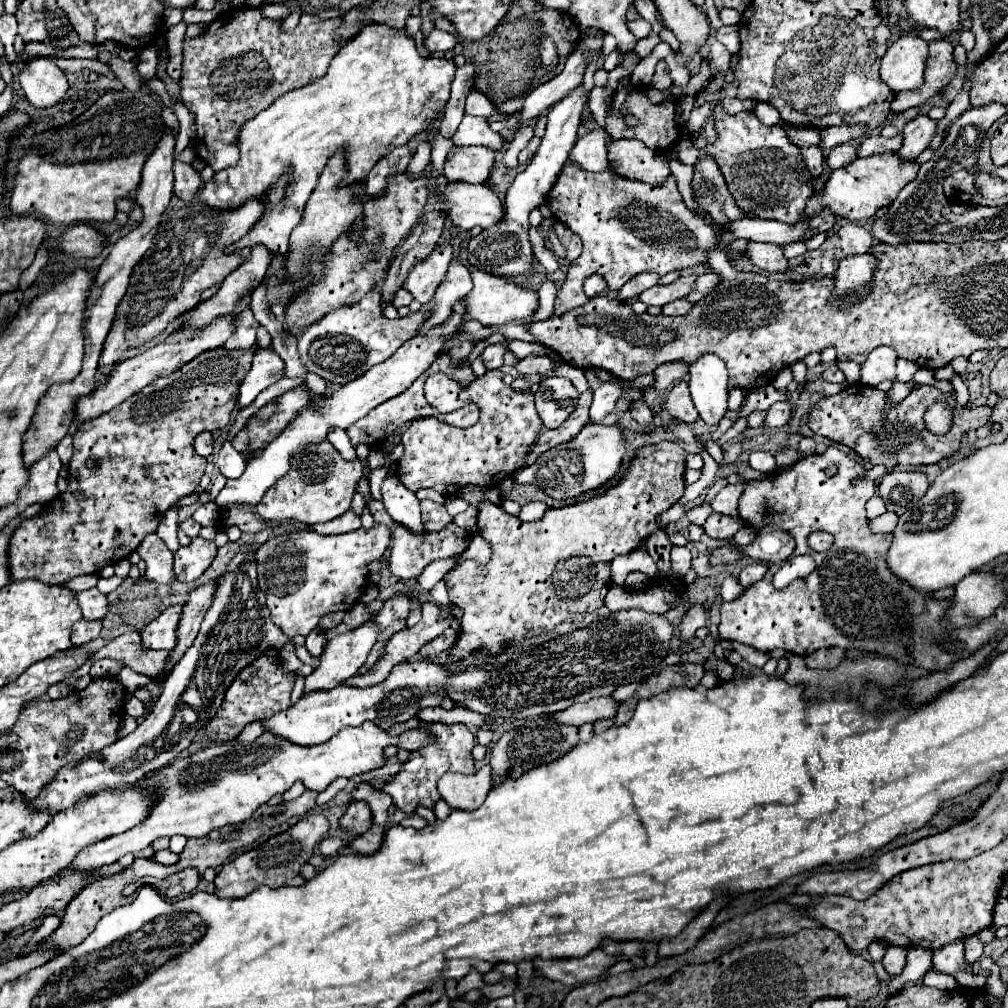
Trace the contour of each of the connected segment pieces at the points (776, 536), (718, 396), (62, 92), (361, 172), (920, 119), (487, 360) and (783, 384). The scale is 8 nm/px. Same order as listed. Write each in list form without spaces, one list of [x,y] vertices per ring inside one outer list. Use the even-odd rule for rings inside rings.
[[[762,530],[748,546],[742,546],[742,552],[754,560],[766,564],[784,562],[794,550],[794,538],[784,530]]]
[[[704,354],[690,364],[690,394],[700,418],[718,424],[728,408],[728,370],[716,354]]]
[[[48,58],[28,62],[20,72],[20,84],[28,102],[38,110],[60,104],[70,88],[66,74]]]
[[[366,24],[350,42],[346,42],[334,60],[324,78],[316,78],[308,82],[308,86],[300,86],[284,96],[280,96],[272,106],[262,110],[256,118],[242,124],[238,134],[238,148],[240,148],[240,162],[232,168],[220,170],[212,176],[212,180],[204,182],[198,192],[198,198],[218,210],[236,210],[248,200],[266,200],[272,184],[288,174],[288,188],[284,200],[280,204],[266,204],[266,212],[260,222],[252,226],[252,230],[235,244],[226,248],[225,253],[232,253],[237,248],[252,247],[254,244],[264,244],[270,252],[288,252],[288,238],[292,230],[300,224],[304,206],[318,182],[320,172],[324,170],[326,162],[336,154],[342,152],[346,160],[346,176],[340,182],[348,186],[352,182],[360,182],[368,178],[372,166],[386,156],[392,148],[406,144],[414,134],[426,130],[428,122],[436,118],[438,110],[450,98],[450,84],[454,80],[456,64],[454,60],[446,58],[424,58],[418,54],[416,44],[412,38],[406,36],[404,30],[394,30],[382,24]]]
[[[920,114],[914,120],[910,120],[906,124],[906,128],[902,130],[902,146],[896,152],[902,160],[916,160],[916,156],[928,148],[932,136],[936,130],[936,120]]]
[[[492,344],[492,346],[488,346],[488,348],[480,354],[486,370],[500,368],[500,366],[502,366],[502,356],[504,356],[504,352],[506,352],[506,346],[504,346],[504,344]]]
[[[790,367],[783,368],[778,372],[776,375],[776,378],[774,378],[774,382],[772,382],[772,385],[777,390],[785,390],[789,383],[793,380],[793,375]]]

